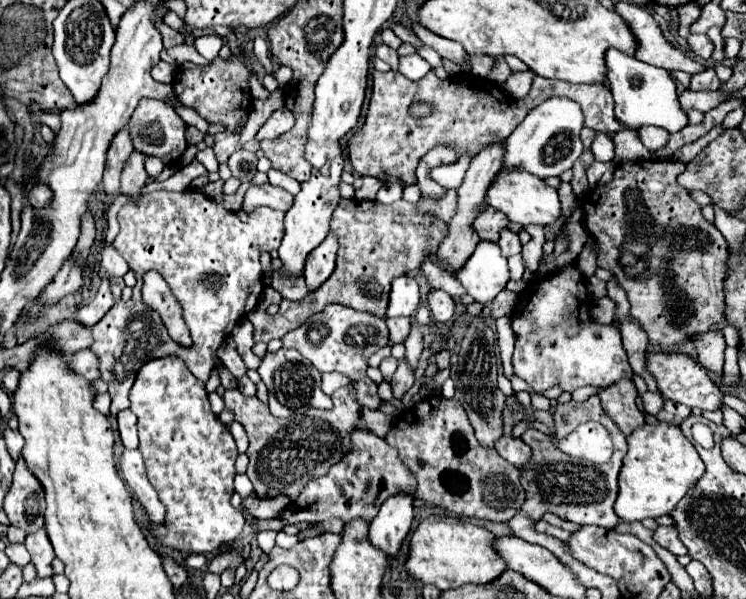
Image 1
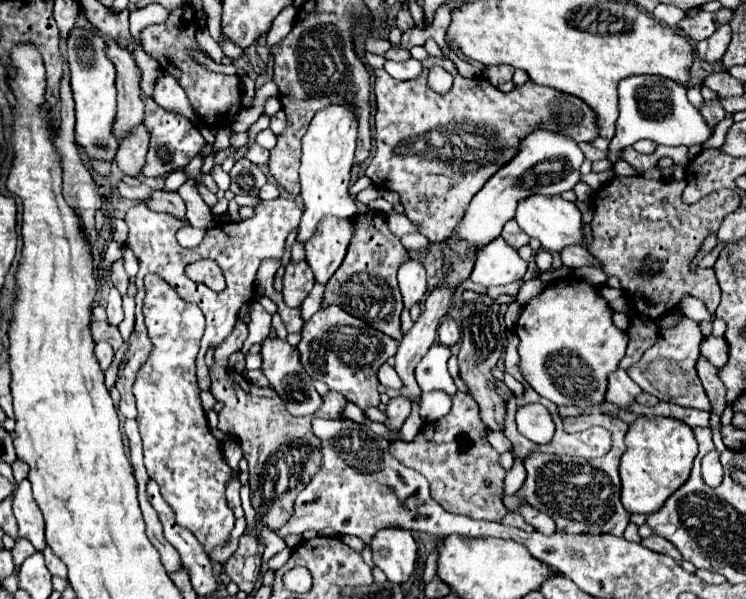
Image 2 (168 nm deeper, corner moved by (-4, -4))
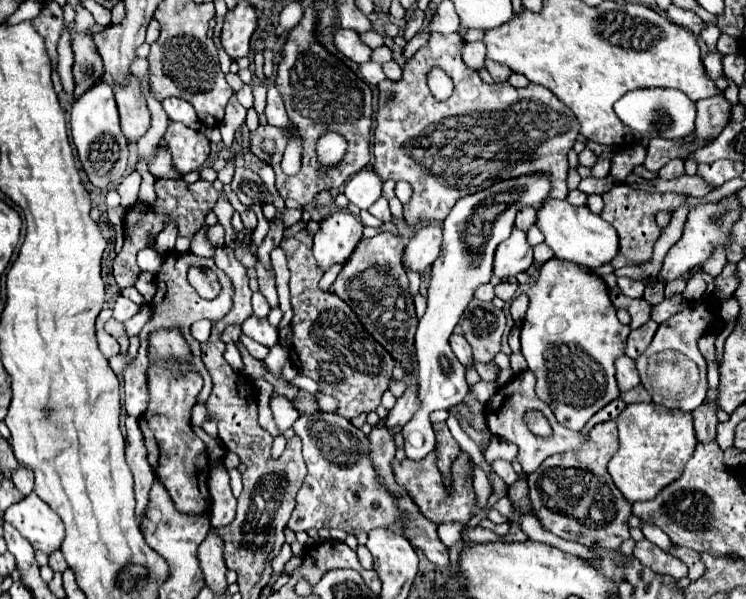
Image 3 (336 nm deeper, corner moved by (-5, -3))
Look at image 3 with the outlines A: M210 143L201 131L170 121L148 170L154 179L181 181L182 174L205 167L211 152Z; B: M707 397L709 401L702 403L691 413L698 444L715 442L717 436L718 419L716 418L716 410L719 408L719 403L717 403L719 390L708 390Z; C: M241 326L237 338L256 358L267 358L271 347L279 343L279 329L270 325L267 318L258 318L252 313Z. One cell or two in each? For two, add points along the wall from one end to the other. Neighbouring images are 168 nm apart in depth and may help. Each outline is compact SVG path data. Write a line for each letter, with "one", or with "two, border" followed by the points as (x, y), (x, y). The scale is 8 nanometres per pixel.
A: two, border (162, 139), (171, 156), (172, 164), (182, 173)
B: one
C: two, border (241, 333), (253, 337), (261, 344), (267, 345), (270, 348)

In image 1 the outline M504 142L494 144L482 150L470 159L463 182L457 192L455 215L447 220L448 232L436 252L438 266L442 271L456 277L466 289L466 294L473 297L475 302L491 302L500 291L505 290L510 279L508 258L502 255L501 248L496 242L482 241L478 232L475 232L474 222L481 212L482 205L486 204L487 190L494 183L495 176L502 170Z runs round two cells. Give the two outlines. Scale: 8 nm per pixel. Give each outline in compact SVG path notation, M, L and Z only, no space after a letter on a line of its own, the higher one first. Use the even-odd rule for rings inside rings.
M504 142L494 144L482 150L475 157L470 159L470 164L465 173L463 182L460 183L457 192L456 210L455 215L452 215L447 220L448 232L444 236L443 241L436 252L436 259L438 266L442 271L449 273L453 277L457 274L462 267L466 266L467 260L474 254L477 249L480 239L478 232L475 232L474 222L481 212L482 205L486 204L487 190L494 183L495 176L502 170L502 157L504 154Z
M481 240L474 254L467 260L466 266L462 267L456 278L466 289L466 294L473 297L475 302L483 304L491 302L500 291L505 290L507 281L510 279L508 258L502 255L501 248L496 242Z

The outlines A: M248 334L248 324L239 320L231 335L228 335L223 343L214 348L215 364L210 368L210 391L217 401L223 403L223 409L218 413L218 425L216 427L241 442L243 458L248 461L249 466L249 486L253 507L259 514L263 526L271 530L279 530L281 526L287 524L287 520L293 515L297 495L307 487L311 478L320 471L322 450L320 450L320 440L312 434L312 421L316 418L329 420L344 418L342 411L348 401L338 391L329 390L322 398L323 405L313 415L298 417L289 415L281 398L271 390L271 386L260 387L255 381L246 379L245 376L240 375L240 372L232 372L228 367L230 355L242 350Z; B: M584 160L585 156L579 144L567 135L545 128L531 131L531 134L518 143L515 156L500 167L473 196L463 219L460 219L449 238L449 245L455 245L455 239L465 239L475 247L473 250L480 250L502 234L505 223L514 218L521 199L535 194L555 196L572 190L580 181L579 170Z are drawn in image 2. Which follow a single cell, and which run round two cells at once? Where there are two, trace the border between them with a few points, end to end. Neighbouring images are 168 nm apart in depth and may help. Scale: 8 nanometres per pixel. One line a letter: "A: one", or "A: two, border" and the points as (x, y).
A: one
B: one

